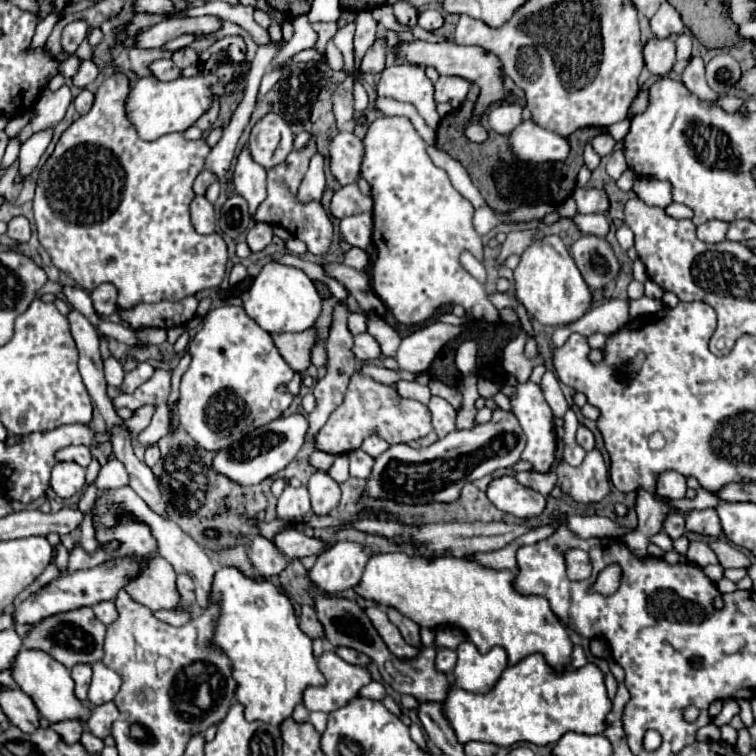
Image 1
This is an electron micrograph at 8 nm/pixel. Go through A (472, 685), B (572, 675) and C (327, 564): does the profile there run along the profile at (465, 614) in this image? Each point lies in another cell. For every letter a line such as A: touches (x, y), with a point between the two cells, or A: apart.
A: touches (490, 649)
B: touches (543, 657)
C: touches (362, 573)

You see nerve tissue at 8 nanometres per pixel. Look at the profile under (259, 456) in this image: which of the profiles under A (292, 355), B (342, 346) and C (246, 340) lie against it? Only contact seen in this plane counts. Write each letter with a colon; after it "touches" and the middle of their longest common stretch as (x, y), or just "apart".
A: apart
B: touches (308, 426)
C: touches (249, 432)

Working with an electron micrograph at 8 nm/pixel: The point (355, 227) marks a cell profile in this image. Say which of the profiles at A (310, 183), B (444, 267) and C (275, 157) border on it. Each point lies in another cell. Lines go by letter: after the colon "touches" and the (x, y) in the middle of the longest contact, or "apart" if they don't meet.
A: apart
B: touches (371, 229)
C: apart

